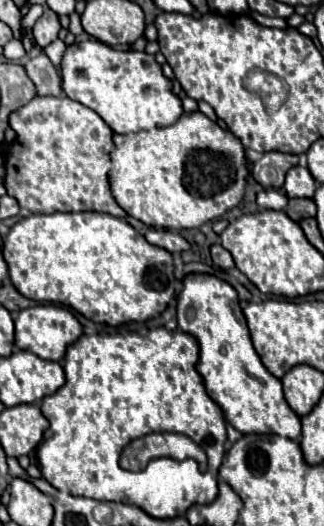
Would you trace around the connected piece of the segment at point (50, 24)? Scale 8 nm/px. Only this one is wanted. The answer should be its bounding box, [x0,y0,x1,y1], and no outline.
[34,16,60,46]

